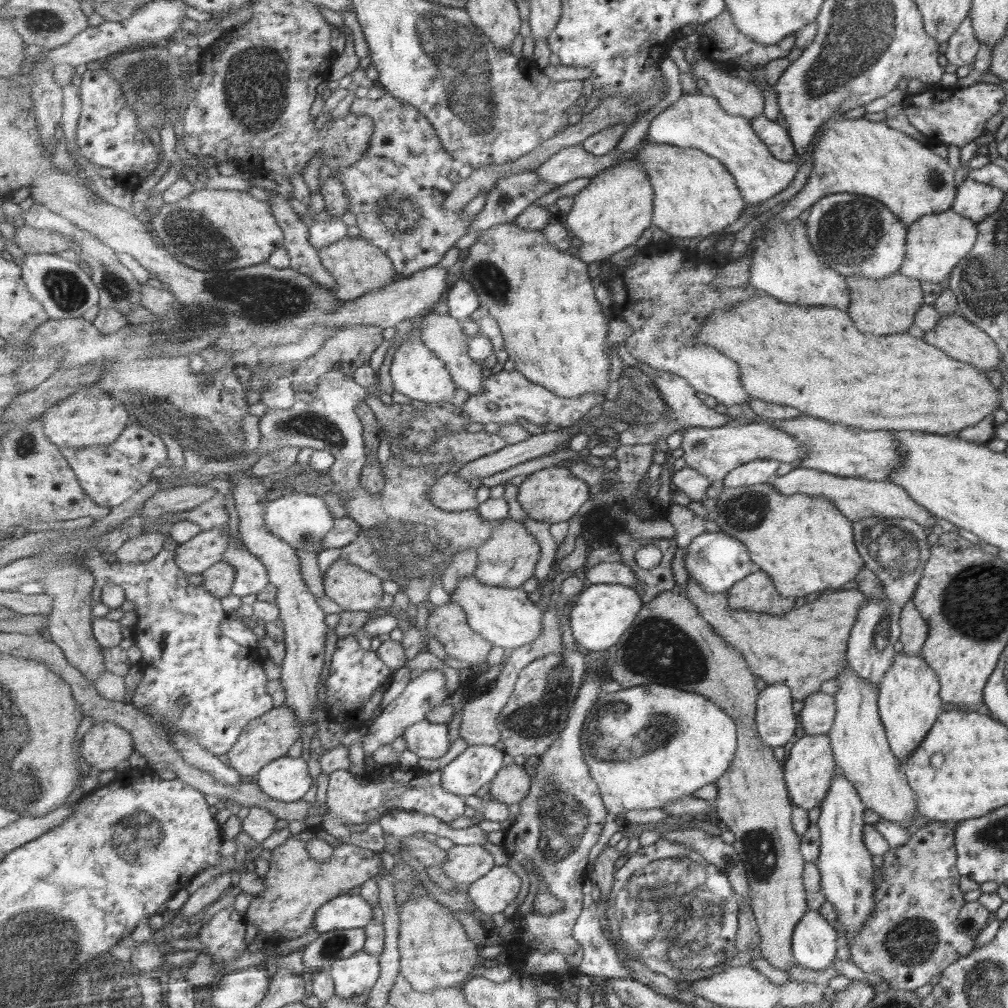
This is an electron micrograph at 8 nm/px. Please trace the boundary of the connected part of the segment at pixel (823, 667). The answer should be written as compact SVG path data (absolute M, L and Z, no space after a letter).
M689 576L686 586L686 596L689 597L699 609L703 620L709 624L716 633L729 646L734 648L745 664L751 670L753 676L759 677L766 685L785 684L789 689L792 701L803 701L809 694L818 692L822 682L835 678L845 666L845 648L849 638L849 632L855 624L858 608L864 603L865 595L855 587L835 589L834 592L821 594L815 602L802 604L799 608L777 616L760 612L747 612L743 609L732 610L728 605L727 592L708 593L697 582L697 579Z

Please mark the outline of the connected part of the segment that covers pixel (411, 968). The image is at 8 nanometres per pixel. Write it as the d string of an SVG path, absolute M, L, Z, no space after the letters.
M409 896L404 904L399 904L400 935L399 948L401 970L412 987L419 992L429 992L436 988L462 987L471 978L473 968L481 962L479 946L469 940L467 931L453 912L435 899L416 899Z

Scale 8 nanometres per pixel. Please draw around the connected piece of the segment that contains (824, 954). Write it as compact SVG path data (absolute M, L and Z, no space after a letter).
M807 909L804 915L795 923L790 938L792 957L804 969L823 970L831 967L835 961L835 949L840 942L837 940L837 934L833 924L828 923L817 911Z

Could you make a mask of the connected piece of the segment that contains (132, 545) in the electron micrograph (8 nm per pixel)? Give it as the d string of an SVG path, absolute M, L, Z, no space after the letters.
M159 531L141 533L114 552L116 560L125 563L153 560L166 546L165 535Z

